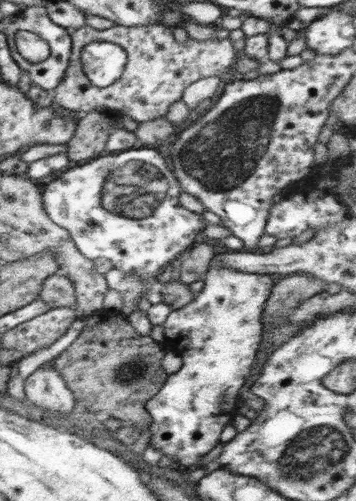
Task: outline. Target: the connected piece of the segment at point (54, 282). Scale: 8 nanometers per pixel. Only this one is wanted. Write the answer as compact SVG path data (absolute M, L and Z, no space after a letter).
M58 272L46 278L42 290L39 292L39 299L52 308L72 308L81 315L76 303L77 299L72 280Z

